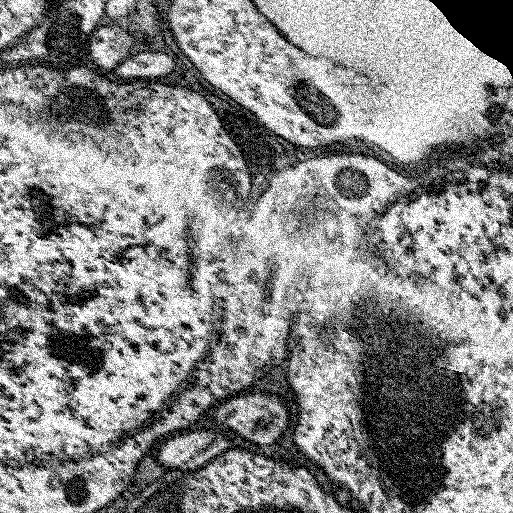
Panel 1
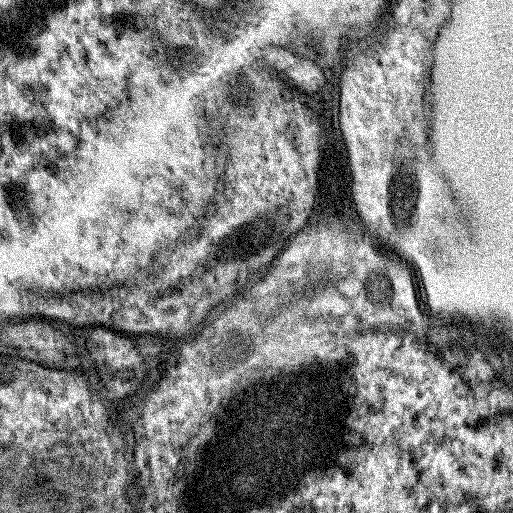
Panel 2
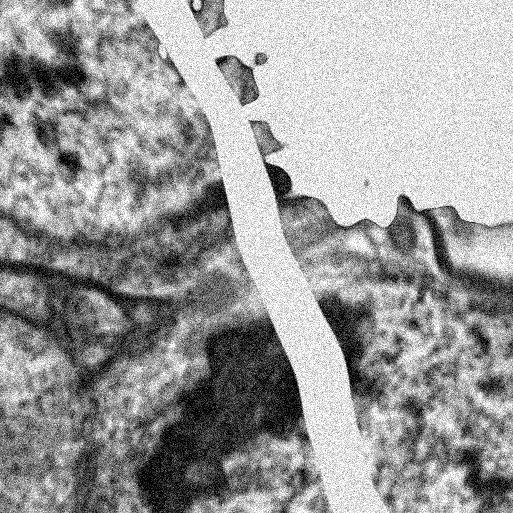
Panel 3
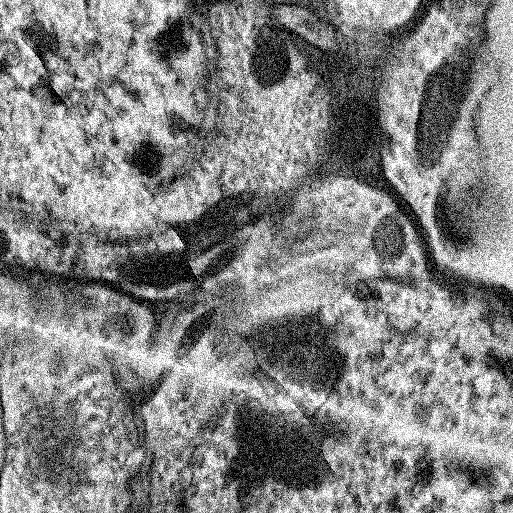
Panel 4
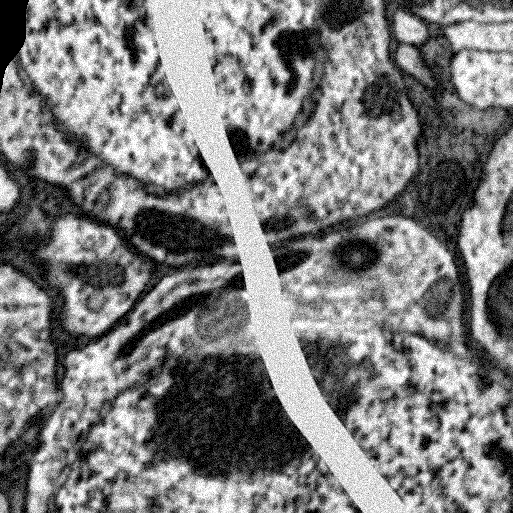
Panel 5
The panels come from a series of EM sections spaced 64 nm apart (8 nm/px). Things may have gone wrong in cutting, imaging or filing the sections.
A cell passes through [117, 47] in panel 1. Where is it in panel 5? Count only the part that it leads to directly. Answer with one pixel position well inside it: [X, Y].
[408, 28]

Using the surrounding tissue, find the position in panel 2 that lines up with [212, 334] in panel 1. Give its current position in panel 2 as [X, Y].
[152, 273]

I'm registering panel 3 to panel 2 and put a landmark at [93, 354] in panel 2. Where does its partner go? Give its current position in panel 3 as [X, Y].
[82, 315]

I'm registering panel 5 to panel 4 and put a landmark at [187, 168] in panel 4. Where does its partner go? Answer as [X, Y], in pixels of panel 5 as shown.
[270, 169]

